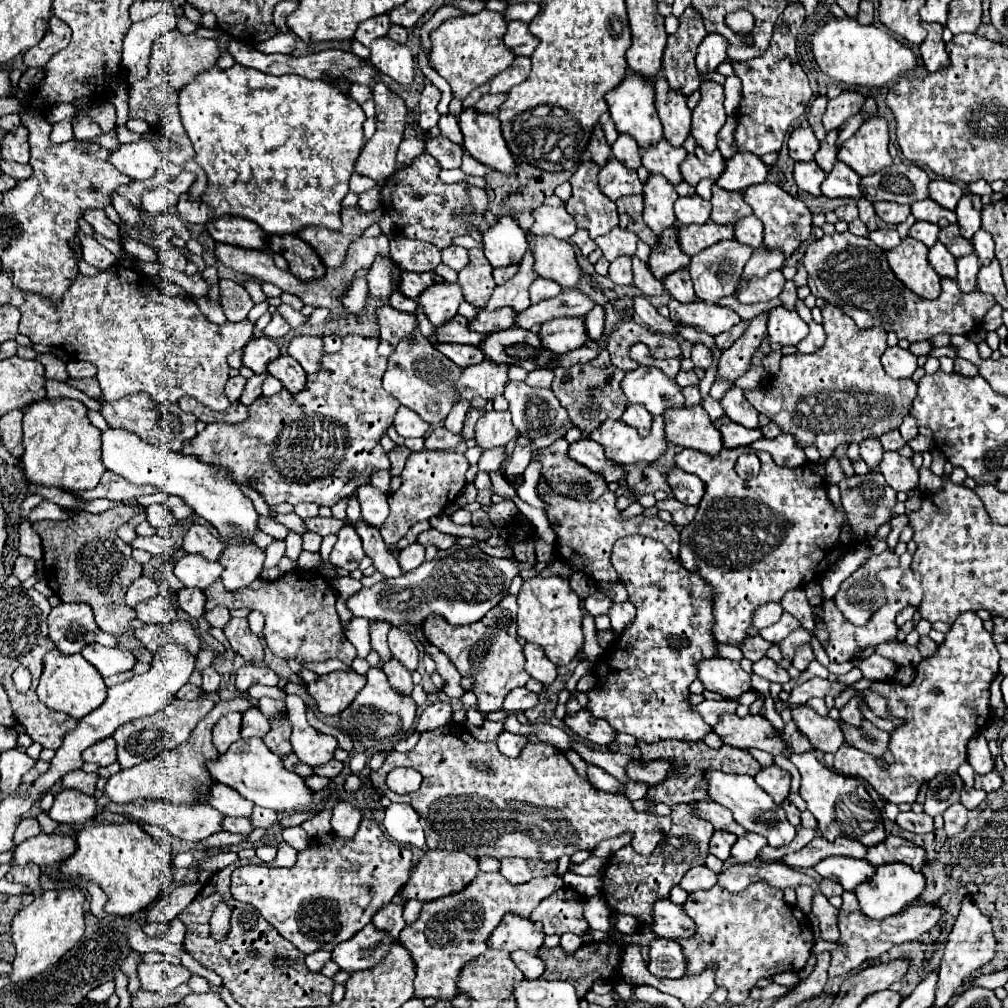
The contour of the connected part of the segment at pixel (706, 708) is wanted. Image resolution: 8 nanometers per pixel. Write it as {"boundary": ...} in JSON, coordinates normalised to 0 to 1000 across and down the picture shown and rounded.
{"boundary":[[[698,694],[696,698],[687,698],[688,706],[692,706],[700,718],[710,720],[708,716],[714,712],[716,706],[730,706],[730,696],[720,696],[720,694]]]}

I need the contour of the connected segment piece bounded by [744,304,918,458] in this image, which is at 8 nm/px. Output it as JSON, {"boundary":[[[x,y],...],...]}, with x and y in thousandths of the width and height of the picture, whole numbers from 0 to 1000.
{"boundary":[[[825,302],[815,304],[815,323],[819,329],[817,343],[808,351],[788,349],[776,353],[772,371],[764,373],[762,381],[752,387],[738,387],[740,397],[758,413],[762,413],[772,425],[780,431],[786,431],[794,444],[808,442],[815,454],[823,454],[831,440],[855,438],[865,433],[875,433],[883,427],[889,427],[895,421],[895,415],[903,409],[905,397],[909,395],[911,381],[907,377],[889,377],[881,375],[873,361],[873,353],[879,347],[879,329],[875,325],[853,327],[833,306]]]}

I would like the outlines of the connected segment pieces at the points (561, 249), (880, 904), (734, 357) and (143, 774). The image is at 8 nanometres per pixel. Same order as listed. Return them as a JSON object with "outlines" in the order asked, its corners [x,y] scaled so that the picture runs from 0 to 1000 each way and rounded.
{"outlines":[[[[532,234],[530,244],[530,270],[538,276],[554,280],[558,286],[569,286],[575,278],[575,266],[569,246],[550,234]]],[[[875,857],[869,859],[869,865],[859,877],[853,877],[849,881],[849,889],[853,895],[853,903],[863,911],[881,911],[885,907],[891,907],[897,899],[907,895],[913,885],[917,883],[917,867],[907,865],[899,857]]],[[[760,310],[746,315],[746,319],[744,319],[742,327],[736,331],[736,335],[728,343],[724,343],[722,347],[716,349],[712,373],[724,375],[728,379],[732,373],[736,373],[744,365],[746,351],[752,347],[754,337],[760,333],[760,317],[762,317]]],[[[232,692],[232,694],[218,694],[214,700],[196,716],[192,726],[188,728],[188,734],[185,738],[179,738],[177,742],[171,742],[169,746],[161,746],[159,750],[145,754],[137,760],[119,764],[113,768],[105,778],[105,788],[111,796],[127,798],[139,792],[153,792],[153,794],[171,794],[173,798],[190,798],[190,796],[204,796],[206,786],[212,778],[204,764],[204,756],[216,752],[216,744],[210,738],[210,722],[216,716],[218,710],[226,706],[244,706],[248,702],[246,694]]]]}

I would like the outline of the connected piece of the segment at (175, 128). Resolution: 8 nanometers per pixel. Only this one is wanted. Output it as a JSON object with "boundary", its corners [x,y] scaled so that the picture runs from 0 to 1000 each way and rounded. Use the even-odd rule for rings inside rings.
{"boundary":[[[167,30],[161,36],[157,36],[153,40],[153,48],[151,48],[151,56],[147,62],[147,73],[137,79],[131,81],[127,85],[127,117],[137,117],[149,123],[149,127],[157,127],[153,125],[153,105],[155,103],[165,103],[168,101],[167,107],[161,112],[160,124],[163,128],[173,133],[181,133],[184,131],[181,125],[179,114],[176,107],[176,94],[181,85],[188,82],[194,73],[210,67],[214,63],[214,60],[218,58],[220,48],[214,40],[204,40],[204,38],[196,38],[194,34],[179,34],[177,30]]]}

